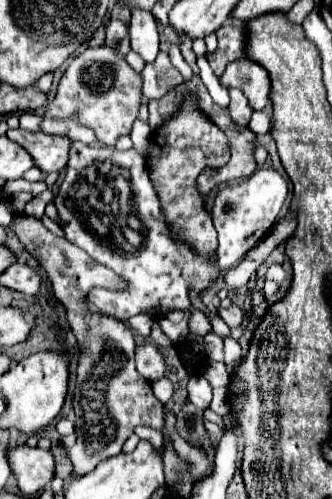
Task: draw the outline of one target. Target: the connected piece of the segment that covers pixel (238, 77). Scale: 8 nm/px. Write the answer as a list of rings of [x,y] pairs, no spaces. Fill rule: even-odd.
[[[244,57],[228,63],[224,75],[220,77],[220,83],[226,89],[230,87],[240,89],[248,97],[252,111],[262,111],[268,105],[268,95],[270,95],[268,71],[252,59]]]

